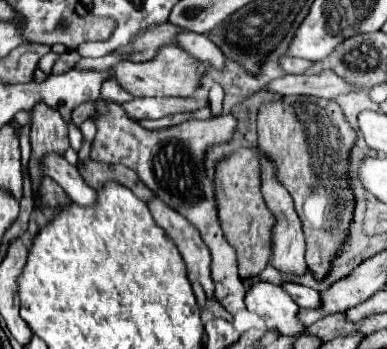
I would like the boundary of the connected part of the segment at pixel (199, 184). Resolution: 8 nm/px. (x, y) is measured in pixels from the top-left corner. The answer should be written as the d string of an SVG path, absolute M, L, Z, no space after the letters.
M96 100L96 112L90 116L96 124L96 138L90 148L90 158L106 164L124 164L132 168L140 180L168 206L178 210L182 216L188 218L190 224L194 224L204 244L210 248L212 254L212 280L214 280L214 298L230 312L236 314L238 310L244 310L244 284L238 276L236 268L236 254L234 248L226 242L222 236L222 228L216 218L216 202L214 202L214 186L206 178L202 158L208 146L230 140L236 118L232 114L222 114L210 120L188 120L172 128L164 130L144 130L136 120L128 118L126 112L118 104Z

